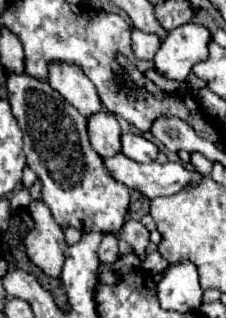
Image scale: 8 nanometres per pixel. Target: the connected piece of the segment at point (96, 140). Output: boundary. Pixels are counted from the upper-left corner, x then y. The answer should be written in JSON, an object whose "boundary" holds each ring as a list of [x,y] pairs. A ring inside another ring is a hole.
{"boundary":[[[97,111],[95,115],[87,117],[87,133],[93,149],[99,155],[115,155],[121,151],[121,131],[119,123],[113,115],[105,111]]]}

